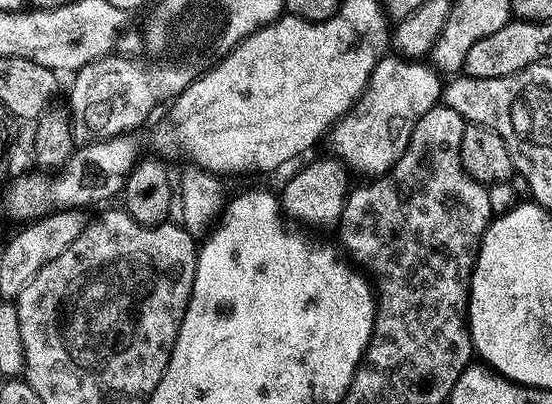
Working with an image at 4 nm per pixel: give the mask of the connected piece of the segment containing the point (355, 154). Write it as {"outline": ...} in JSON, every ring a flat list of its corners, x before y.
{"outline":[[386,56,378,61,361,99,331,131,333,146,337,149,334,150,336,157,348,163,354,171,357,169,369,174,365,176,380,176,401,159,403,152,409,147,411,132,415,128,415,124,419,124,421,117,431,107,438,105,443,98,442,75,432,65,424,66,425,64,424,61,410,60,404,56]]}

